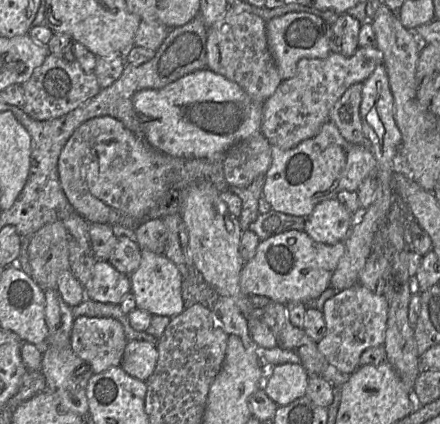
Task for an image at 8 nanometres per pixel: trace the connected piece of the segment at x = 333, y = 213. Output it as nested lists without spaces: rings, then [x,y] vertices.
[[[337,198],[329,199],[316,205],[306,218],[304,232],[316,242],[334,245],[344,242],[359,217],[364,217],[363,208],[353,215]]]

